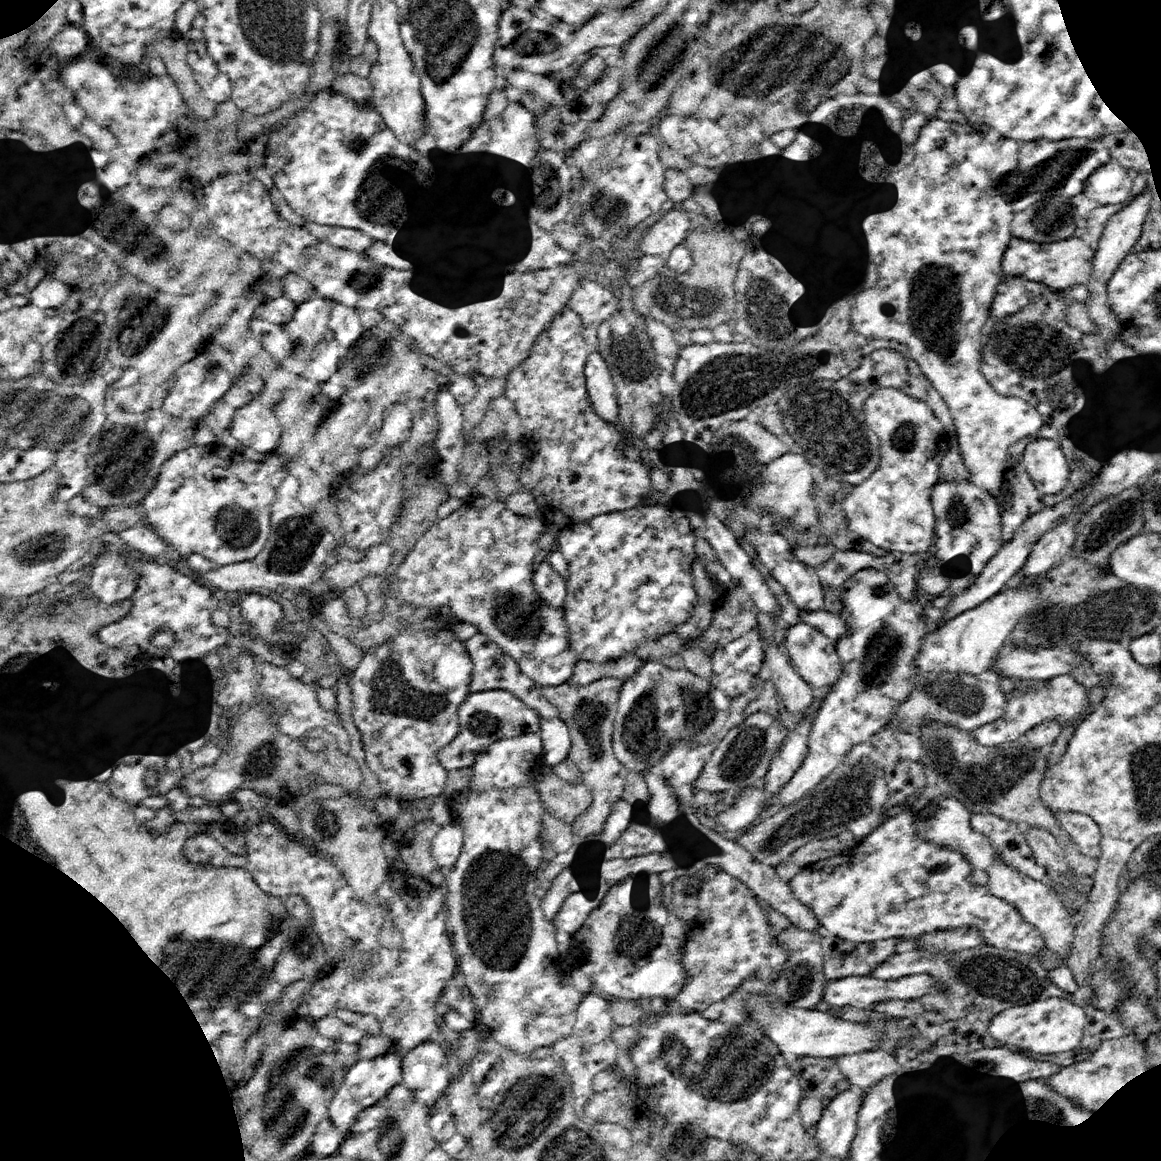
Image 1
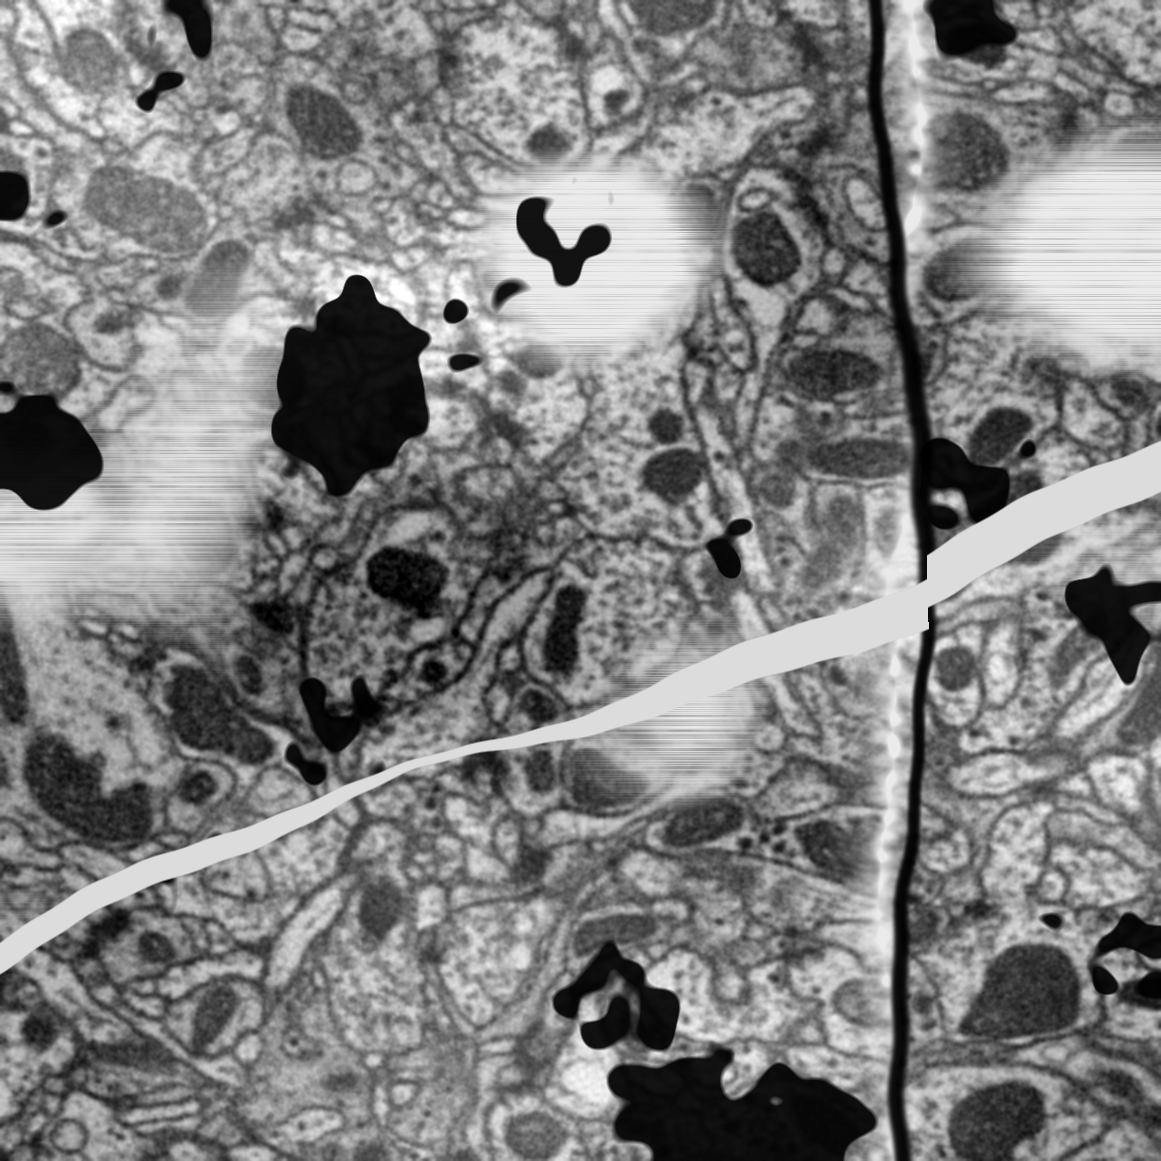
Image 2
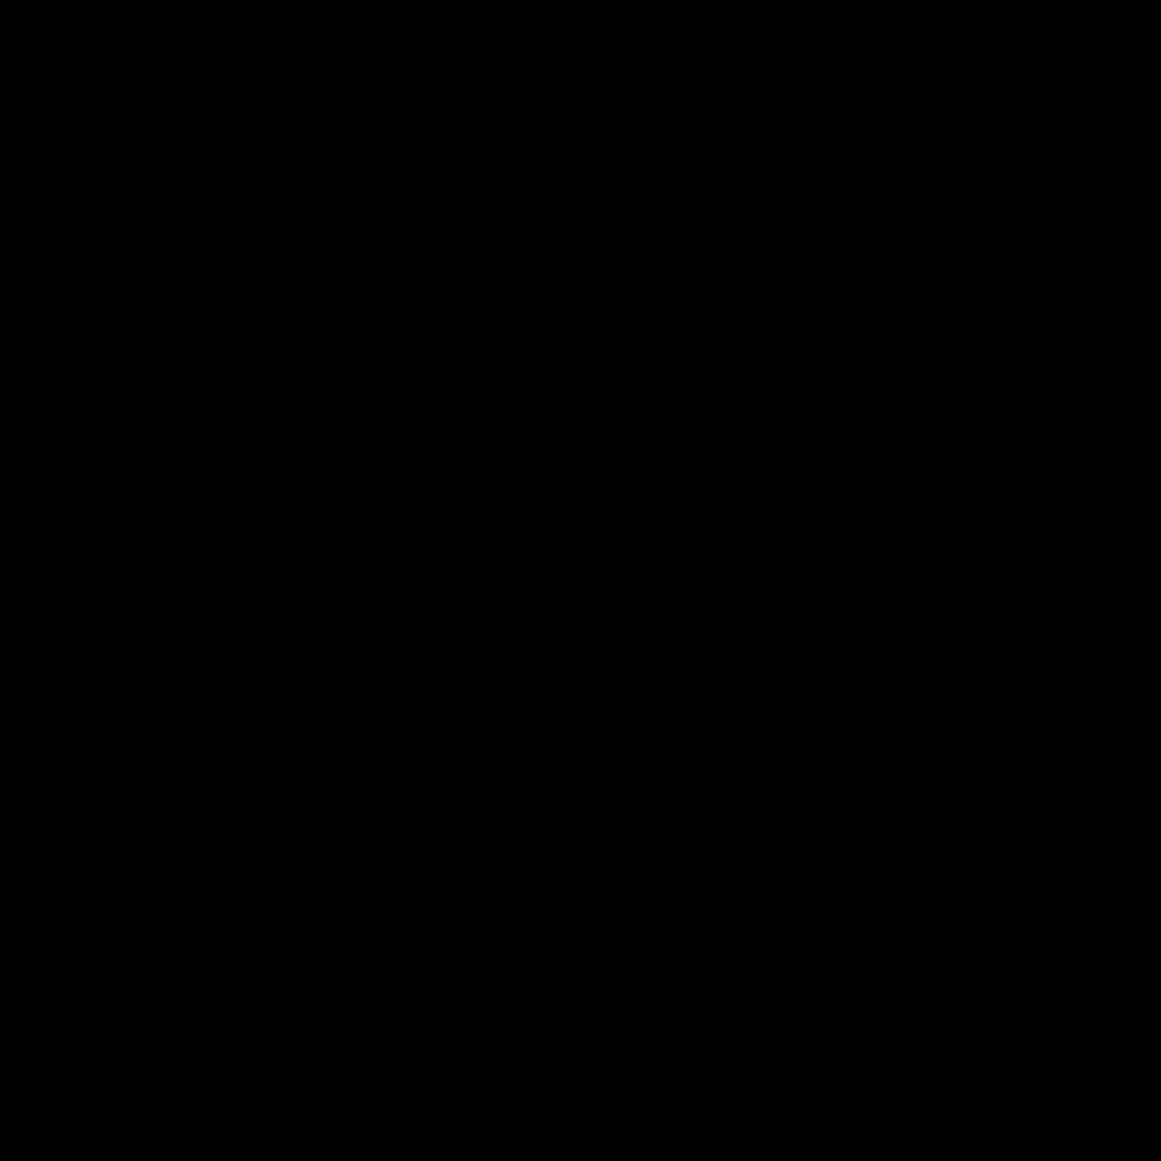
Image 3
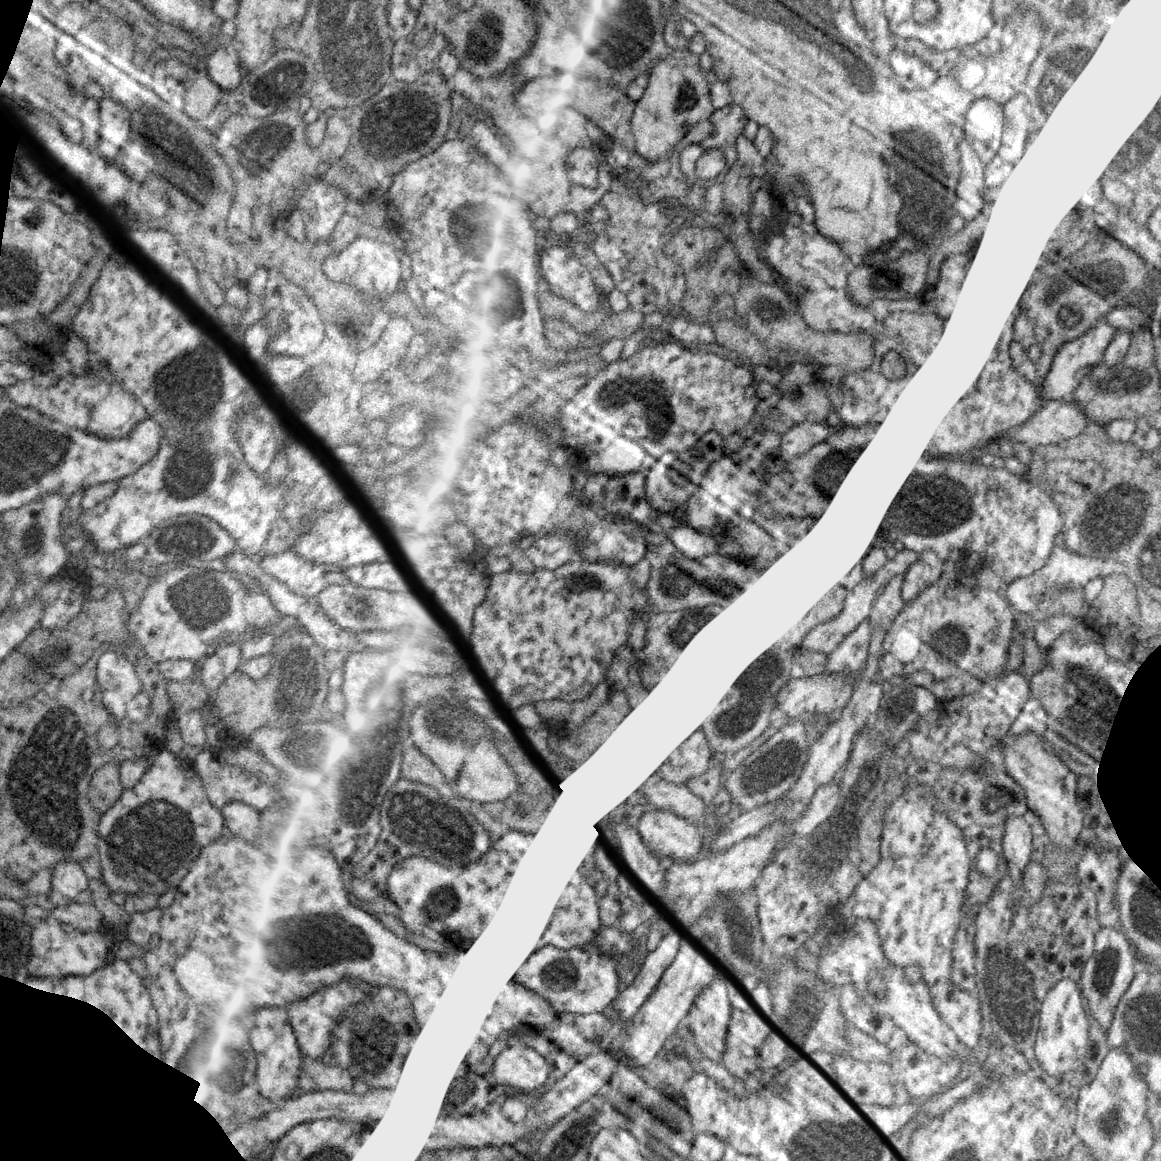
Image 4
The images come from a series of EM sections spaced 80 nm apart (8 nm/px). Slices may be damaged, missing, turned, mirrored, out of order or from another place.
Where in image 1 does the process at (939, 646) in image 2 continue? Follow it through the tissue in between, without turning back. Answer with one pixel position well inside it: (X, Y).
(969, 532)

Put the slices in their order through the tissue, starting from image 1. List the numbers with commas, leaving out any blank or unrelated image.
1, 4, 2

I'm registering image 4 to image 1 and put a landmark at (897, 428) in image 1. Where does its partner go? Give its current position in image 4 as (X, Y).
(435, 892)

